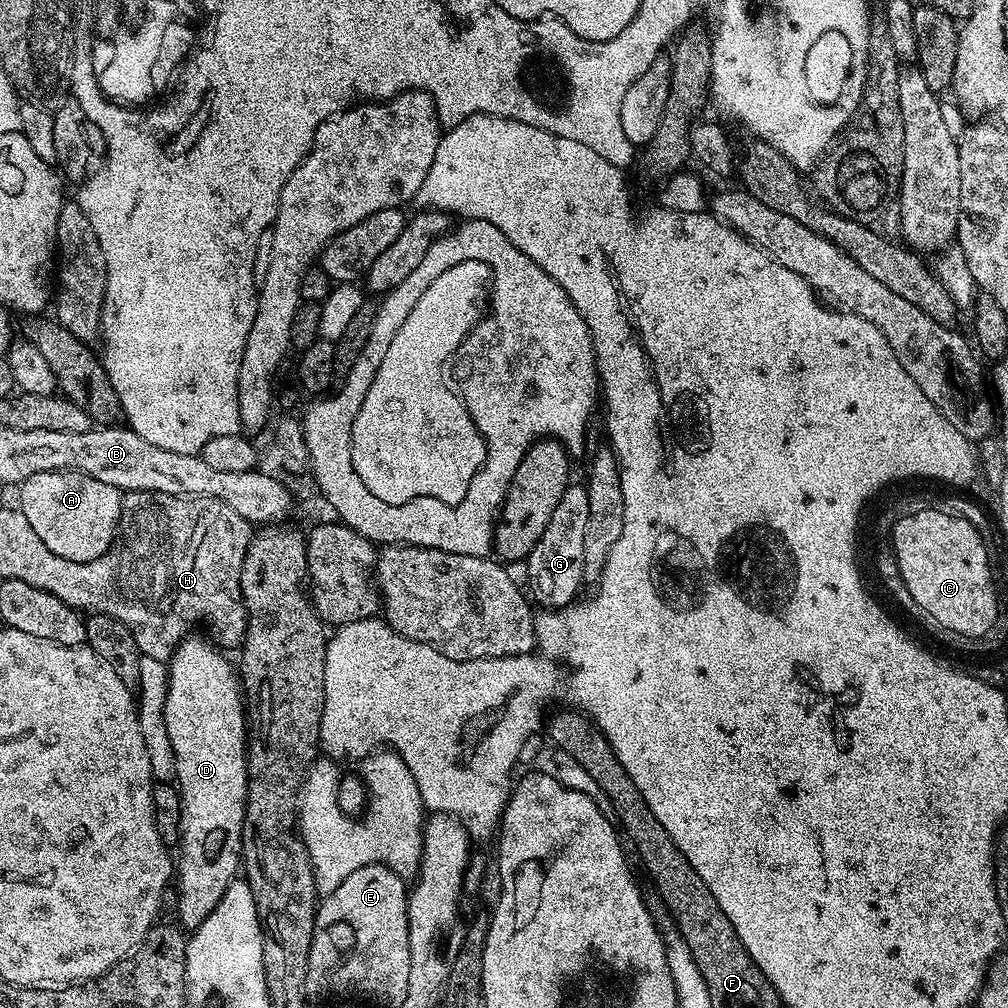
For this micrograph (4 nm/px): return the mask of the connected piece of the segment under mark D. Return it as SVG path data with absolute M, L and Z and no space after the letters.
M196 634L189 635L180 641L166 664L168 689L164 695L164 721L172 757L176 759L174 776L182 802L178 845L180 860L178 856L174 868L174 891L178 902L175 919L184 930L195 930L199 924L206 922L210 910L218 906L222 894L226 894L241 871L244 804L248 801L248 722L242 685L237 669L233 665L231 668L224 657L227 655L215 643L205 640L199 640Z

